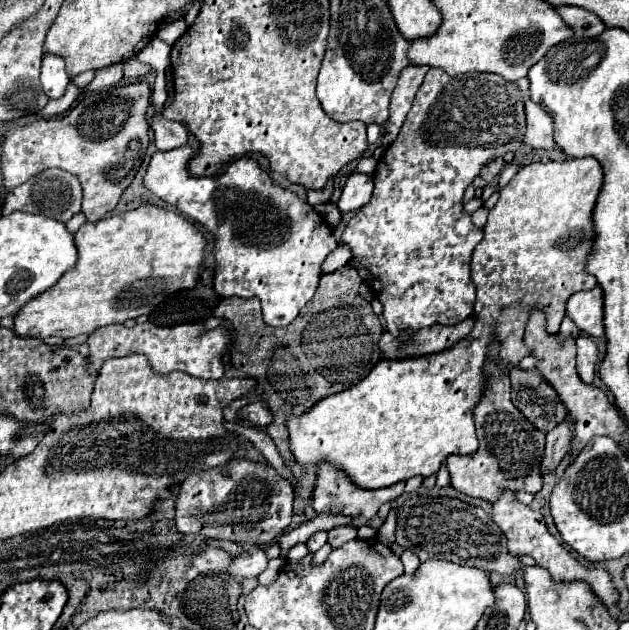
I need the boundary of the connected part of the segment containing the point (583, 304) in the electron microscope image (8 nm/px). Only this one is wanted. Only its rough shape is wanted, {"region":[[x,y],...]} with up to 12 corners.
{"region":[[575,292],[565,312],[587,336],[603,336],[603,292]]}

